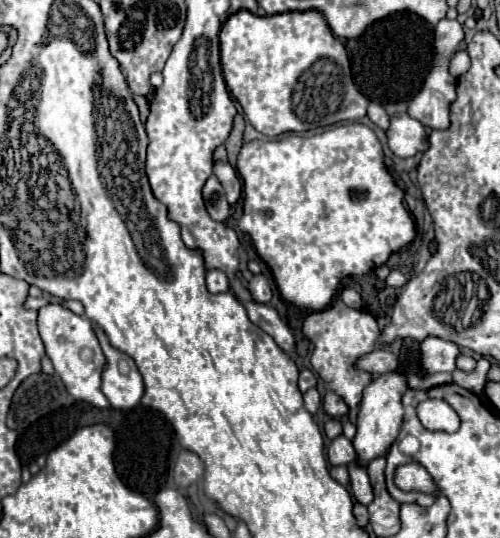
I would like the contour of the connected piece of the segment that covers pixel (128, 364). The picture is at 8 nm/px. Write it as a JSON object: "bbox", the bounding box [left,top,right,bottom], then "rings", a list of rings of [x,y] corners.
{"bbox":[95,326,143,410],"rings":[[[95,326],[97,340],[105,354],[105,370],[101,372],[101,390],[109,398],[109,404],[119,410],[129,410],[139,404],[143,396],[143,380],[137,364],[125,352],[109,344],[107,334]]]}

